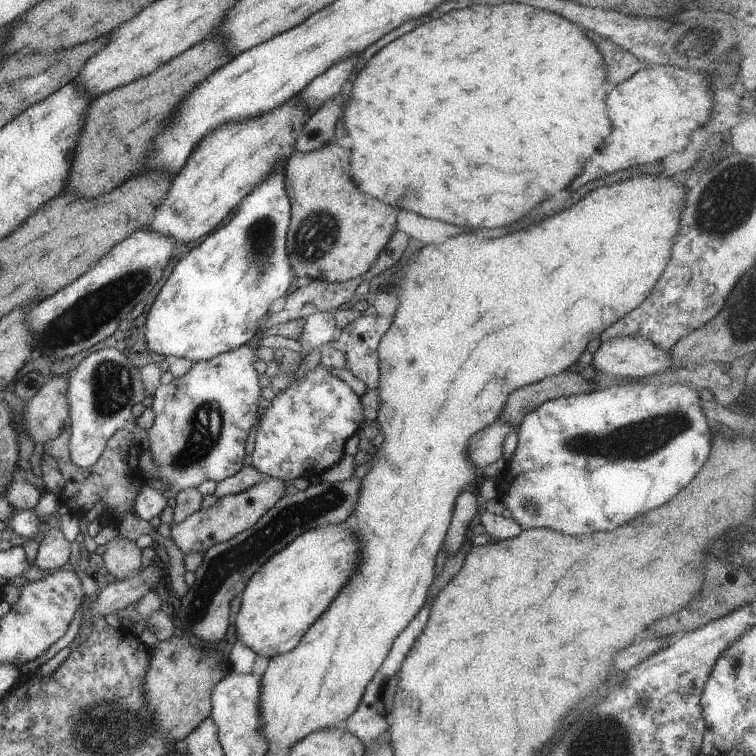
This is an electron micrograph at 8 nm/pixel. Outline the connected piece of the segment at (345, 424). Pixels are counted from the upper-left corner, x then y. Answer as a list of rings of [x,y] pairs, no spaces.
[[[321,364],[308,370],[304,378],[293,380],[283,391],[278,392],[270,400],[270,406],[259,418],[255,447],[252,453],[252,465],[265,476],[277,478],[285,482],[297,478],[316,476],[324,470],[332,468],[345,454],[348,438],[357,434],[360,423],[364,421],[361,397],[356,395],[348,383],[330,374],[328,367]]]

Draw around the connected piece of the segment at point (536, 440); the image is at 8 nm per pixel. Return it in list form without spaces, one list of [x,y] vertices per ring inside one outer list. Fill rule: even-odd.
[[[637,380],[613,384],[606,390],[558,397],[524,416],[517,428],[518,446],[504,470],[500,496],[508,514],[522,530],[552,528],[562,534],[580,536],[592,530],[612,530],[620,524],[668,502],[698,472],[712,448],[712,422],[700,406],[700,392],[675,383],[654,386]],[[524,504],[534,504],[536,514],[526,513]]]

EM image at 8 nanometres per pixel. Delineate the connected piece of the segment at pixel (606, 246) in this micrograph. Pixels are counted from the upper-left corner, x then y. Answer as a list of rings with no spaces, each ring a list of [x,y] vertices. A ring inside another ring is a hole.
[[[665,172],[642,173],[636,178],[621,180],[610,184],[610,186],[600,186],[580,198],[574,206],[570,206],[554,216],[546,216],[542,222],[532,224],[528,228],[522,228],[518,232],[510,232],[510,234],[507,233],[492,239],[464,233],[449,238],[444,244],[424,245],[424,248],[416,254],[414,262],[406,263],[404,268],[400,268],[385,282],[386,286],[395,288],[394,291],[398,294],[400,304],[393,314],[392,326],[382,336],[379,344],[380,406],[376,422],[382,428],[384,440],[378,452],[373,455],[370,470],[362,477],[358,502],[354,506],[354,512],[349,521],[352,524],[354,536],[360,536],[360,540],[358,540],[360,564],[356,564],[356,572],[352,572],[348,584],[344,584],[344,588],[336,594],[332,604],[328,605],[328,610],[308,628],[296,648],[270,658],[268,667],[261,676],[260,720],[264,722],[264,728],[260,732],[270,744],[280,744],[282,748],[290,748],[296,742],[304,740],[310,732],[316,732],[320,728],[342,726],[345,720],[348,720],[348,717],[356,712],[362,700],[364,689],[376,672],[380,670],[396,636],[412,622],[414,616],[425,605],[432,580],[437,575],[436,556],[444,545],[444,538],[446,538],[452,520],[452,512],[454,512],[454,504],[456,504],[456,496],[460,496],[458,492],[462,492],[468,486],[472,487],[476,482],[476,466],[468,460],[468,440],[482,428],[497,421],[500,410],[504,410],[504,404],[508,402],[508,396],[512,392],[518,388],[536,384],[548,376],[564,372],[580,358],[588,344],[592,340],[596,340],[601,332],[604,332],[604,329],[612,326],[617,320],[635,310],[646,300],[664,273],[664,268],[668,265],[672,244],[679,230],[679,221],[686,196],[688,196],[688,188],[674,176],[668,176]]]

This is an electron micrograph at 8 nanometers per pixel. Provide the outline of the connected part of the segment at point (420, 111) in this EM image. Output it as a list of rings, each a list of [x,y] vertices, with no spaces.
[[[500,4],[500,6],[470,6],[470,8],[464,8],[464,10],[452,10],[436,20],[430,20],[426,24],[421,24],[418,28],[414,28],[410,32],[403,34],[400,38],[396,38],[382,48],[378,50],[370,60],[368,64],[364,65],[364,68],[358,72],[358,76],[354,78],[352,86],[350,86],[350,93],[346,98],[346,106],[344,106],[344,114],[342,122],[344,122],[344,128],[350,138],[352,138],[352,163],[356,164],[354,168],[351,167],[351,176],[356,182],[356,186],[366,192],[368,196],[372,198],[378,198],[386,204],[392,204],[396,208],[406,208],[406,210],[414,210],[426,218],[438,218],[438,220],[444,220],[444,222],[450,222],[450,224],[458,224],[458,226],[472,226],[472,228],[501,228],[502,226],[510,226],[514,220],[522,218],[530,208],[534,208],[536,204],[544,202],[552,192],[556,190],[562,190],[586,168],[586,164],[594,153],[602,146],[606,136],[612,132],[612,120],[607,112],[606,98],[608,98],[608,90],[605,88],[606,84],[606,62],[604,62],[604,56],[598,49],[598,46],[594,46],[580,28],[576,28],[574,24],[570,24],[566,18],[562,18],[559,14],[540,10],[538,8],[532,8],[527,4]]]

